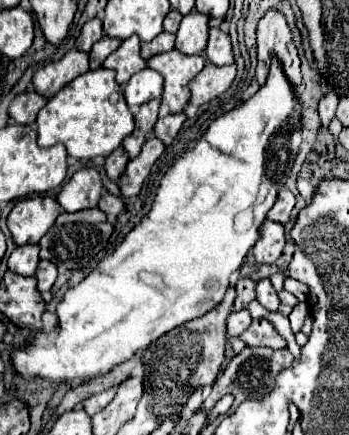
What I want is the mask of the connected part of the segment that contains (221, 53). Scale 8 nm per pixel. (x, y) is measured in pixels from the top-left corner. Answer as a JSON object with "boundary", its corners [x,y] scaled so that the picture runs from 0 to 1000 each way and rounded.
{"boundary":[[[610,62],[599,76],[605,76],[599,80],[599,103],[587,113],[599,140],[616,145],[616,149],[662,149],[662,145],[673,145],[656,76],[639,76],[628,62]]]}

